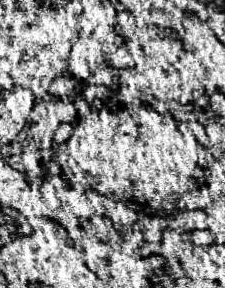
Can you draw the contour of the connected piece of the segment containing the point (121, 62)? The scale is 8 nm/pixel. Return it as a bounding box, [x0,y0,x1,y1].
[109,45,133,69]

